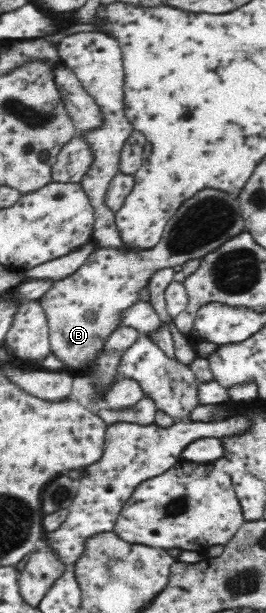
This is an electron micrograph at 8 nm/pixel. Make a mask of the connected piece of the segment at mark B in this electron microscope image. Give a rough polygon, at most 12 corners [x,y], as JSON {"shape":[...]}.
{"shape":[[202,189],[149,249],[94,247],[39,298],[52,354],[91,365],[159,268],[244,229],[237,198]]}

